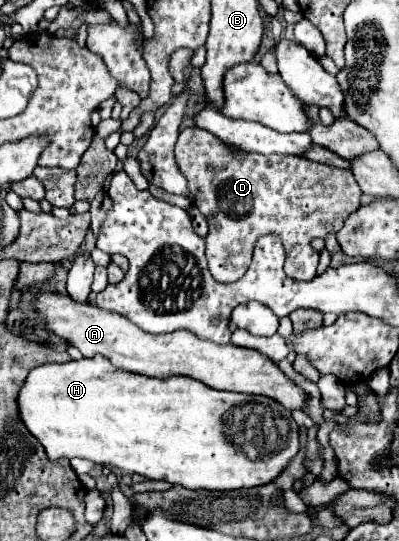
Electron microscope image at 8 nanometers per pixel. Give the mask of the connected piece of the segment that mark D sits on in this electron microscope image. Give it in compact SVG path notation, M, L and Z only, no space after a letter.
M186 127L180 131L176 143L176 163L182 175L188 179L190 199L206 217L210 231L206 235L206 257L210 273L216 281L236 281L240 279L252 257L254 241L266 233L278 233L282 245L286 249L284 271L292 279L312 279L316 275L318 253L310 247L314 237L326 237L328 233L336 233L344 219L360 207L360 187L354 175L348 169L330 167L322 163L314 163L306 157L298 159L298 155L258 155L246 153L240 149L228 147L222 139L212 135L206 129Z

